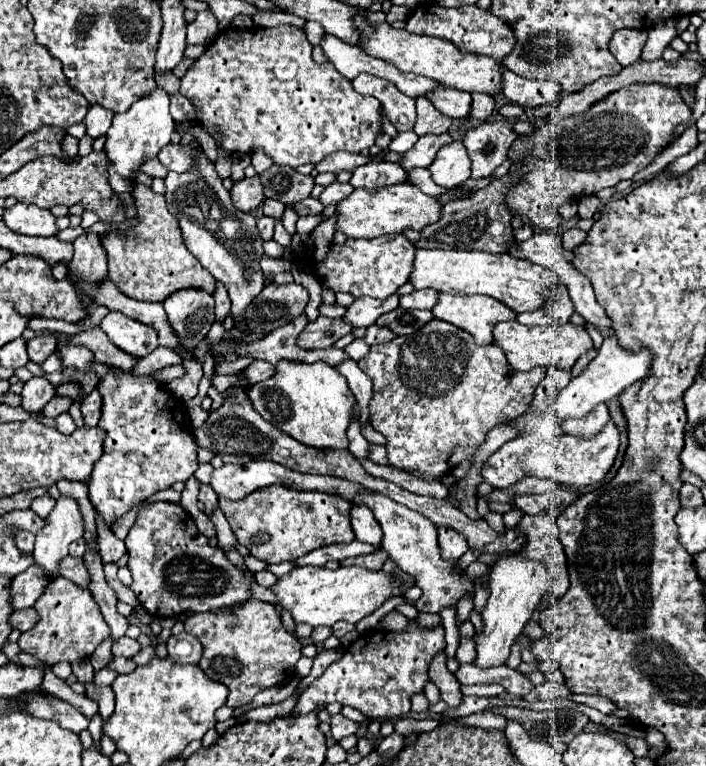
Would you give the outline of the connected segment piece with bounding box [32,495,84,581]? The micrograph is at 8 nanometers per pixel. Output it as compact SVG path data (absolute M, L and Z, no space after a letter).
M60 497L54 511L46 517L46 527L36 533L34 563L46 573L50 581L60 577L62 559L68 557L68 545L80 539L84 533L84 521L78 505L72 497Z

